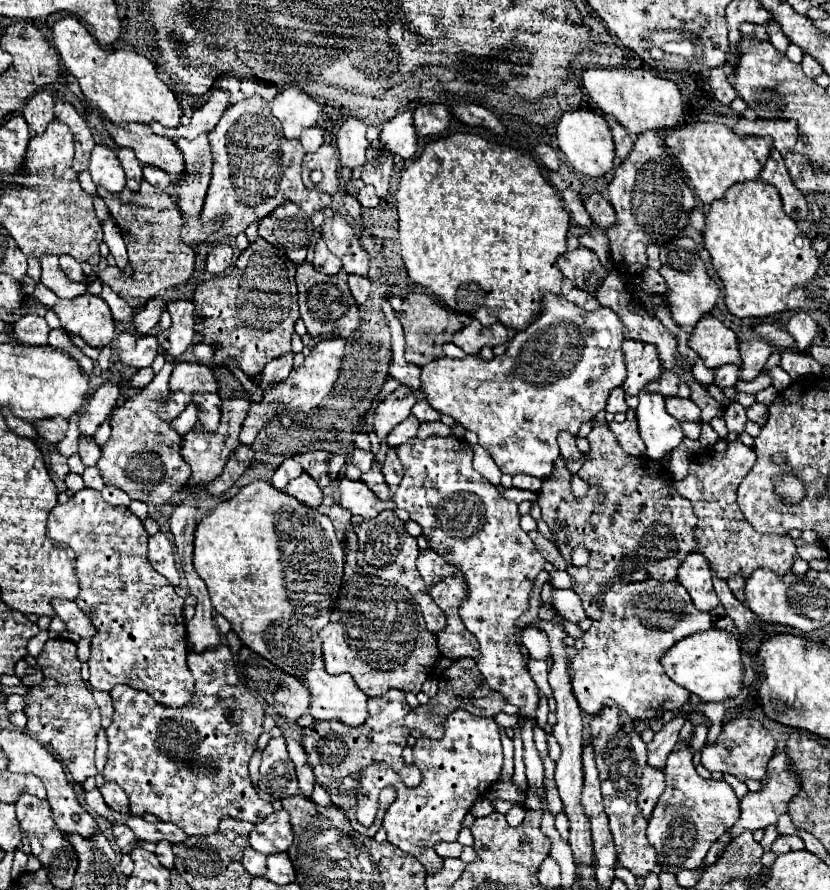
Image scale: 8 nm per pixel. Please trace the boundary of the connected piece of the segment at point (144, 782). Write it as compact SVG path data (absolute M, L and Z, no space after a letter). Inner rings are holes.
M220 644L220 646L216 646L216 648L212 648L212 650L206 650L206 652L202 652L202 654L198 654L198 652L190 652L190 654L188 654L188 668L190 668L190 670L192 670L192 674L194 674L194 682L198 682L198 684L202 684L202 692L196 692L196 694L194 694L194 702L192 702L192 704L190 704L190 706L186 706L186 708L182 708L182 710L170 710L170 708L164 708L164 706L162 706L162 704L158 704L158 702L156 702L156 700L154 700L154 698L152 698L152 696L150 696L150 694L148 694L148 692L144 692L144 690L138 690L138 688L132 688L132 686L128 686L128 684L118 684L118 686L114 686L114 690L112 690L112 692L110 692L110 696L112 696L112 700L114 700L114 720L112 720L112 724L110 724L110 726L108 726L108 728L106 728L106 734L108 734L108 742L110 742L110 748L108 748L108 762L106 762L106 766L104 766L104 780L112 780L112 782L116 782L116 784L120 784L120 788L122 788L122 790L124 790L124 792L126 792L126 796L128 796L128 800L130 800L130 814L132 814L132 816L142 816L142 814L146 814L146 812L148 812L148 814L156 814L156 816L158 816L158 818L160 818L160 820L164 820L164 822L172 822L172 824L176 824L176 826L180 826L180 828L182 828L182 830L184 830L184 832L186 832L186 834L190 834L190 836L192 836L192 834L216 834L216 832L218 832L218 824L220 824L220 820L222 820L222 818L226 818L226 816L230 816L230 818L238 818L238 820L246 820L246 822L252 822L252 824L258 824L258 822L262 822L262 820L264 820L264 818L266 818L266 816L268 816L268 814L272 814L272 812L274 812L274 808L272 808L272 804L270 804L270 802L266 802L266 800L262 800L262 798L260 798L260 796L258 796L258 792L256 792L256 790L254 790L254 786L252 786L252 780L250 780L250 776L248 776L248 760L250 760L250 756L252 756L252 752L254 752L254 746L256 746L256 740L258 740L258 736L260 736L260 734L262 734L262 722L264 722L264 708L262 708L262 704L260 704L260 700L256 700L256 696L254 696L254 694L250 694L250 690L248 690L248 688L246 688L246 686L244 686L244 684L242 684L242 682L240 682L240 678L238 678L238 674L236 674L236 664L234 664L234 656L232 656L232 652L230 652L230 648L228 648L228 646L226 646L226 644ZM172 754L180 754L180 756L186 756L186 758L184 758L184 760L180 760L180 758L174 758L174 756L172 756Z

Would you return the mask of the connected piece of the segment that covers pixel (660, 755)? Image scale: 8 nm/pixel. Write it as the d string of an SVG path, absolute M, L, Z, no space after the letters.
M680 714L672 718L668 724L664 724L664 728L658 734L654 734L654 740L648 744L648 764L650 766L664 768L668 754L676 748L680 728L684 726L686 720L688 720L688 714Z

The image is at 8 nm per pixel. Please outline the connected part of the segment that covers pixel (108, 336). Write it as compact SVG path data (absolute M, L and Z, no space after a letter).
M82 294L72 300L60 300L54 306L60 326L80 336L88 346L104 348L114 338L114 318L108 304L92 294Z

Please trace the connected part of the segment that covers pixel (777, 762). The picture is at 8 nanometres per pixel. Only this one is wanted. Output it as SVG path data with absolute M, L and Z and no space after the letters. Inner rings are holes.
M782 752L782 754L776 754L770 762L768 762L768 768L766 768L766 774L768 778L762 780L762 790L760 792L748 792L742 800L740 800L740 820L734 824L734 828L730 830L732 838L740 836L742 830L758 830L758 828L768 828L768 826L774 826L778 822L778 818L782 814L786 814L788 810L788 800L792 800L792 796L796 796L798 792L798 778L794 774L788 772L788 756Z

